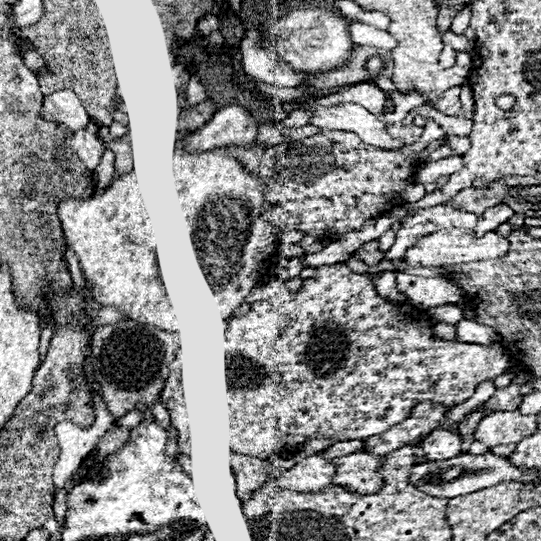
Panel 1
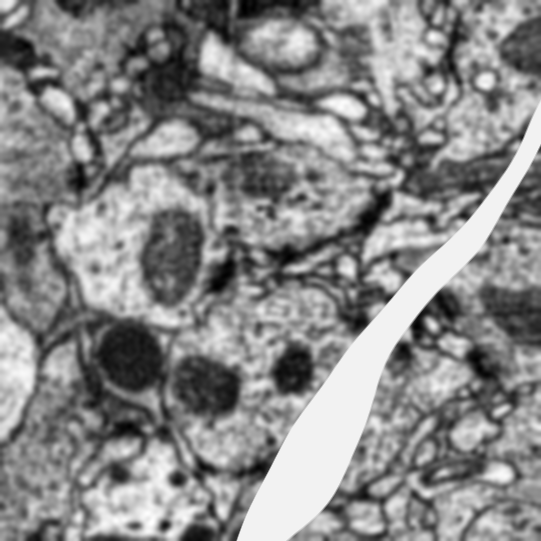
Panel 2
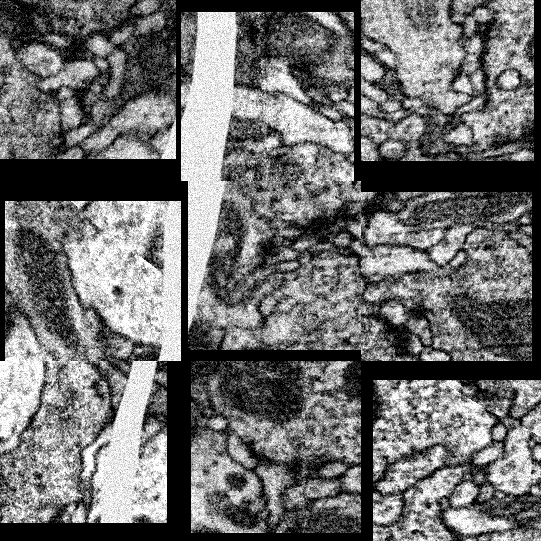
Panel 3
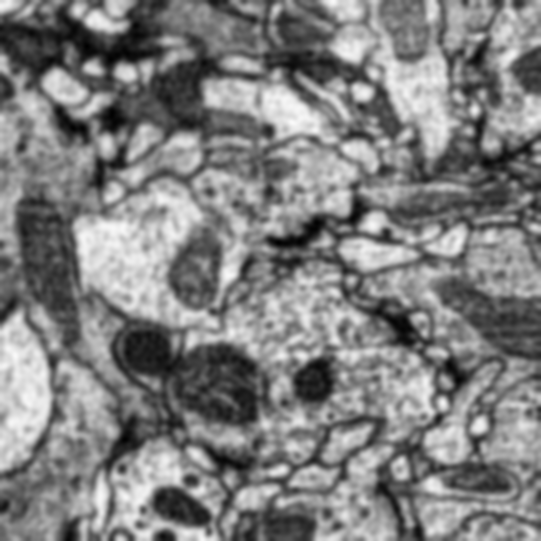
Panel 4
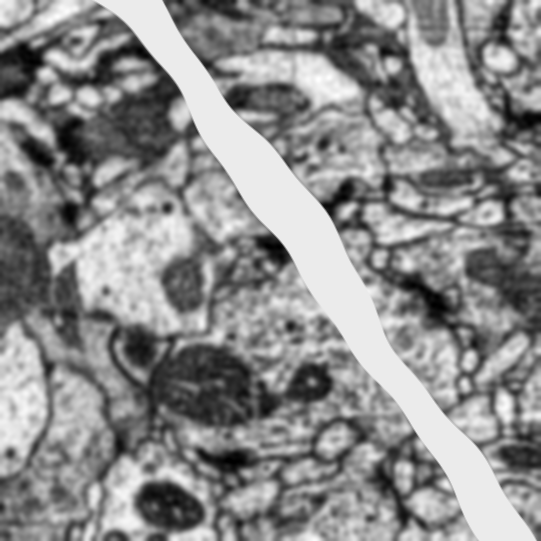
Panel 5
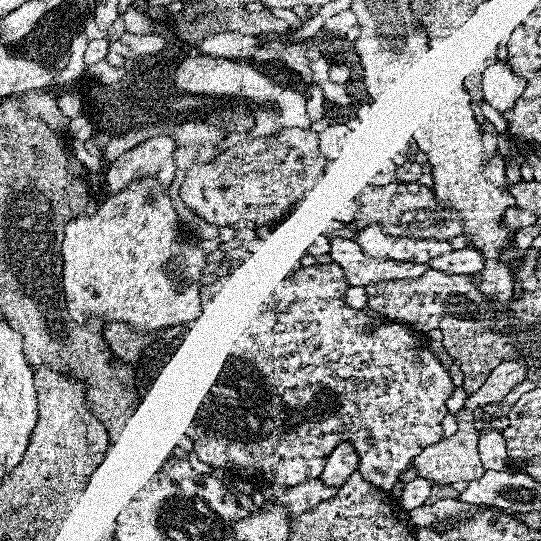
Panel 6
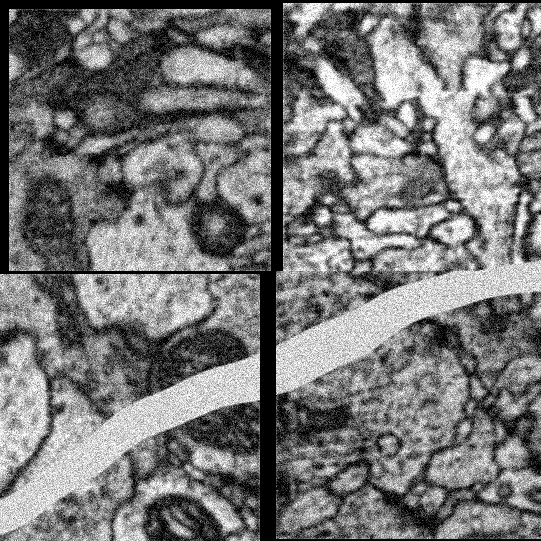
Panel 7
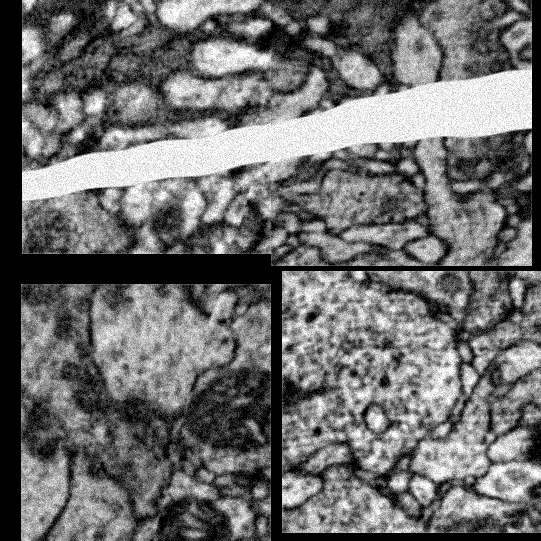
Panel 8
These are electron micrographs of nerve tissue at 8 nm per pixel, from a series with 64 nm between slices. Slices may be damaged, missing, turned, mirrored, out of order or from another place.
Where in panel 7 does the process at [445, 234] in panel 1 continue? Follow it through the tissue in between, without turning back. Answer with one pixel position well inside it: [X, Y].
[364, 245]

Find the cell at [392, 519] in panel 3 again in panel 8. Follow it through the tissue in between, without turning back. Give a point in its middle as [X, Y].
[292, 490]

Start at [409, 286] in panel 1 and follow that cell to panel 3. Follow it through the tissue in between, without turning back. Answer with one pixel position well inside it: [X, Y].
[393, 312]

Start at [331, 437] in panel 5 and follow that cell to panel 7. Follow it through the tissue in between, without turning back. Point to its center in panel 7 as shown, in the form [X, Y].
[355, 477]

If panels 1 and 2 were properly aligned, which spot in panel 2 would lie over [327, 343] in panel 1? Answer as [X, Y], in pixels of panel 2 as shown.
[293, 355]

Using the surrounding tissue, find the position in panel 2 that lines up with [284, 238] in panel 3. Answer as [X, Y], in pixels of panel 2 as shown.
[245, 259]

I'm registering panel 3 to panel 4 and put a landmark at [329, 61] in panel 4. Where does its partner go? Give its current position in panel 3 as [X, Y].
[332, 67]

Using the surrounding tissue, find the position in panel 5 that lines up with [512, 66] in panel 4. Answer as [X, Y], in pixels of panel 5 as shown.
[527, 50]

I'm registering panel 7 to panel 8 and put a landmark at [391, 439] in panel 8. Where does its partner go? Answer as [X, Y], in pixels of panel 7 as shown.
[404, 460]

